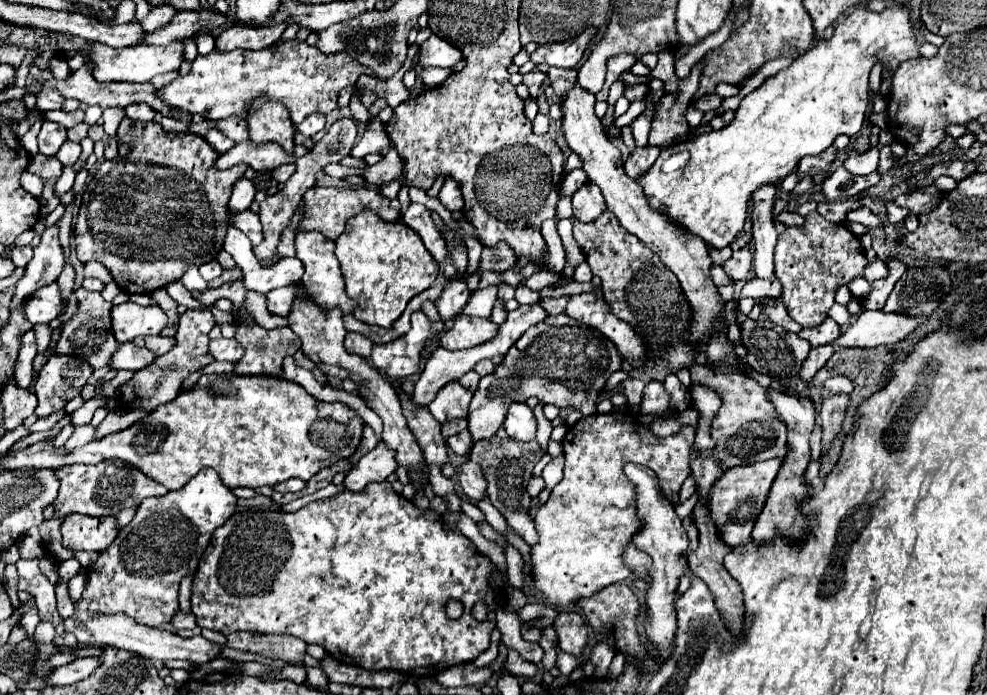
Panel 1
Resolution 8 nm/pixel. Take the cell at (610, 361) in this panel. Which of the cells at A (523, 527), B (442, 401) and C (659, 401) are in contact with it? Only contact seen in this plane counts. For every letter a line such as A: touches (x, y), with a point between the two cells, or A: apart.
A: touches (488, 437)
B: touches (467, 408)
C: apart

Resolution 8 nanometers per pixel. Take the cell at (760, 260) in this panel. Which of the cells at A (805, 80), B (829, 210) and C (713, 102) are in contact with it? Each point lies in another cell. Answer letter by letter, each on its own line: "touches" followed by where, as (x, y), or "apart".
A: touches (757, 188)
B: apart
C: apart

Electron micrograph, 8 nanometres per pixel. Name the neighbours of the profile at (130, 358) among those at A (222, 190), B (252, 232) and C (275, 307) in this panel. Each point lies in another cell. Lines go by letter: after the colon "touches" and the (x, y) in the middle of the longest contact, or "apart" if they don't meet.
A: apart
B: apart
C: apart

